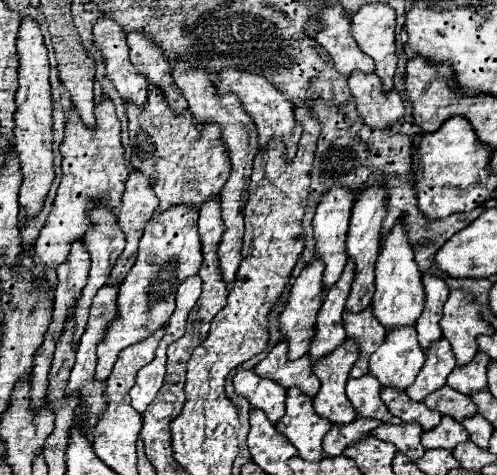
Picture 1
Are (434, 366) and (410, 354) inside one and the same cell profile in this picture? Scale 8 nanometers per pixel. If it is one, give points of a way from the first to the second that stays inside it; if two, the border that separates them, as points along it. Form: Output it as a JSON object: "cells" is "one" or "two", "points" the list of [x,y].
{"cells":"two","points":[[407,391],[418,377],[426,361],[425,351]]}

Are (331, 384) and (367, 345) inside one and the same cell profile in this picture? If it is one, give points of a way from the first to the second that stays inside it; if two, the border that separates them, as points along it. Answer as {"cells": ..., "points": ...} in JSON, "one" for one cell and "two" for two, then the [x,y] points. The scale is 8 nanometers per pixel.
{"cells":"two","points":[[347,337],[349,339],[355,340],[360,347],[359,358],[358,360],[356,360],[356,363],[352,366],[349,378]]}

